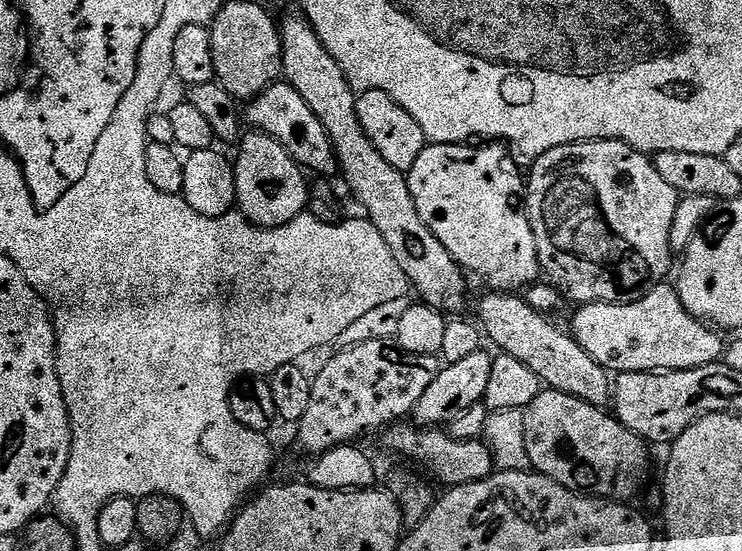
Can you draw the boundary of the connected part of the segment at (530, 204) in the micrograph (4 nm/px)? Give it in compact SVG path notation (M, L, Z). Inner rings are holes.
M581 140L579 144L563 144L552 148L546 154L539 156L531 165L532 173L526 176L526 211L528 221L534 230L534 242L538 246L538 258L546 269L546 276L555 284L569 301L576 300L577 305L597 304L610 302L611 304L625 304L641 300L650 290L665 283L669 279L668 271L673 271L672 250L674 251L674 214L678 210L682 196L681 193L665 182L662 174L658 174L655 163L645 153L634 150L622 140Z

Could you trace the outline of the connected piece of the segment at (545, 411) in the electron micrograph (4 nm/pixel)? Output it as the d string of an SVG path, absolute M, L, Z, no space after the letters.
M541 390L538 398L524 409L524 431L522 433L522 452L535 471L549 476L554 482L566 486L571 492L587 494L617 502L632 502L632 499L643 490L652 476L652 456L650 445L634 430L626 430L615 415L603 408L586 404L576 396L565 392Z

